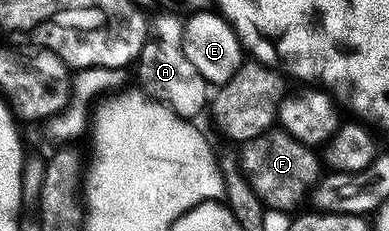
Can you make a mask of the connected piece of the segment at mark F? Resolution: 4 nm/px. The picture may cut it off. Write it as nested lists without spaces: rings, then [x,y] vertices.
[[[273,127],[268,132],[243,142],[241,149],[244,150],[240,153],[238,168],[269,209],[299,210],[299,205],[309,200],[322,177],[322,161],[317,150],[313,146],[302,144],[279,127]]]

